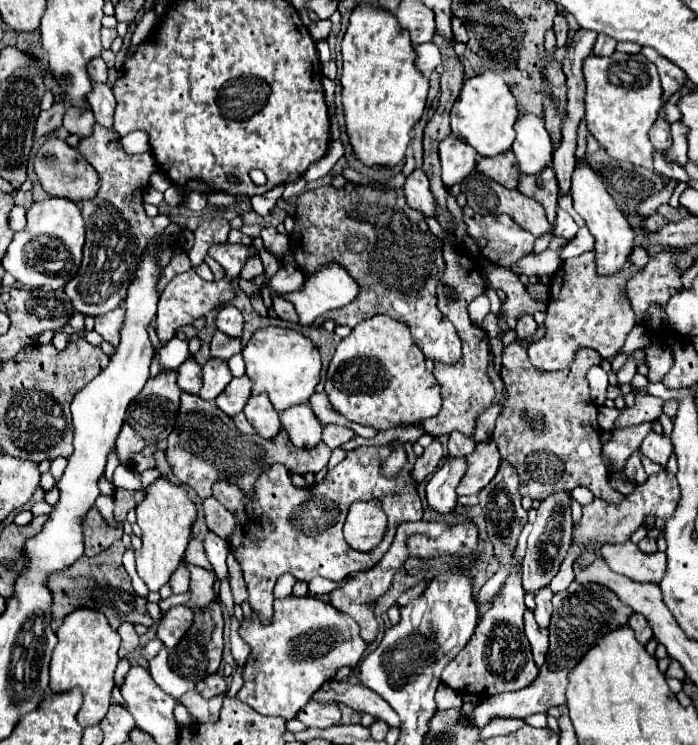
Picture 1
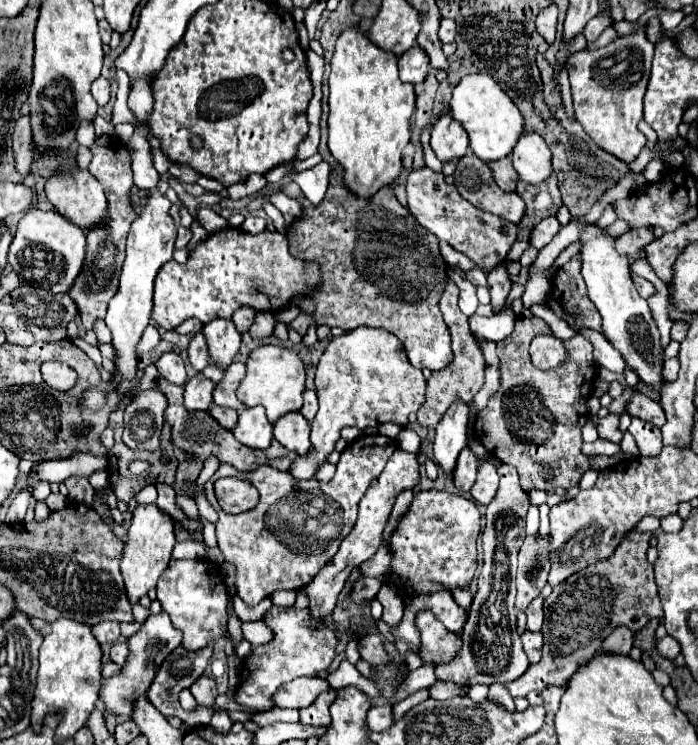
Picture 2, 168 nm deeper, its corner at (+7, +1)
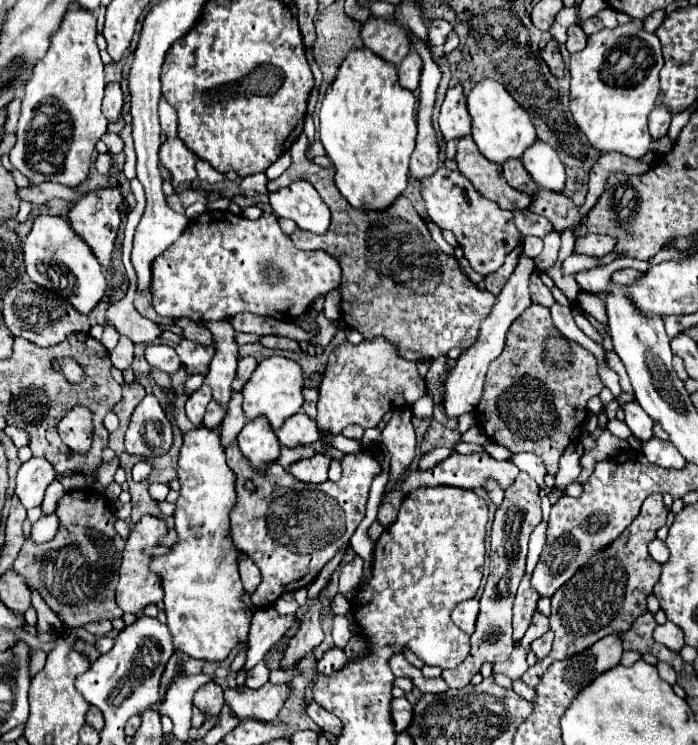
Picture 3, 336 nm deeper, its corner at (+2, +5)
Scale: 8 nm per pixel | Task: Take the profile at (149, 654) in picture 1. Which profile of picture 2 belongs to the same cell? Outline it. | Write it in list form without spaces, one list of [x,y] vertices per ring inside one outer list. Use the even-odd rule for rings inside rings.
[[[124,640],[114,642],[112,648],[110,648],[110,660],[116,662],[116,664],[124,664],[126,656],[128,656],[128,644]]]

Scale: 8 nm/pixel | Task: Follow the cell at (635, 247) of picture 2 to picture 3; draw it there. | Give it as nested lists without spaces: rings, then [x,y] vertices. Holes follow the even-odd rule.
[[[585,234],[577,240],[575,252],[603,258],[615,250],[615,238],[613,236],[599,236],[599,234]]]

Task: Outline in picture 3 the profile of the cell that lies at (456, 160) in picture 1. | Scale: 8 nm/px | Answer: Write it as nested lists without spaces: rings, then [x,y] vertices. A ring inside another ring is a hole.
[[[457,86],[447,90],[447,96],[439,112],[439,128],[443,132],[445,142],[455,138],[459,140],[471,134],[471,120],[465,106],[465,96],[463,96],[463,90]]]

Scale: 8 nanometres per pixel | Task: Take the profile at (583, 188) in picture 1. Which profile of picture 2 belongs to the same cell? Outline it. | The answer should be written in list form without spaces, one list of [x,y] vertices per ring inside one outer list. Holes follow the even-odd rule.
[[[590,224],[580,236],[580,242],[584,244],[582,254],[580,254],[582,256],[582,276],[588,286],[588,296],[602,316],[604,338],[622,354],[626,366],[634,374],[638,374],[638,378],[650,390],[660,392],[664,386],[664,376],[662,376],[664,350],[660,344],[660,332],[650,314],[648,302],[640,298],[640,294],[636,292],[630,280],[628,256],[620,256],[614,250],[614,240],[616,238],[608,236],[602,228],[594,224]]]

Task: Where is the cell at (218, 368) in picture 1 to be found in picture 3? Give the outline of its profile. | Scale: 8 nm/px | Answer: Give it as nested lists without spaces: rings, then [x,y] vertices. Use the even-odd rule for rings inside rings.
[[[203,384],[199,390],[195,390],[195,392],[191,392],[191,396],[189,396],[189,400],[187,400],[187,404],[185,404],[185,410],[187,410],[187,418],[195,424],[195,426],[199,426],[201,422],[203,422],[203,416],[205,416],[205,408],[207,408],[207,404],[211,402],[211,388],[207,386],[207,384]]]

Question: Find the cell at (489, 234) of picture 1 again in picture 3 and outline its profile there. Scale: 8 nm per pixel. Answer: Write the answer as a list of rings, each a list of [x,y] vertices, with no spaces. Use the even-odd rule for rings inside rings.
[[[439,166],[435,174],[421,180],[421,196],[429,218],[441,230],[451,230],[457,236],[457,242],[463,248],[471,268],[483,276],[495,272],[503,264],[505,256],[519,244],[521,234],[515,226],[513,212],[501,210],[495,206],[495,202],[479,194],[461,172]]]

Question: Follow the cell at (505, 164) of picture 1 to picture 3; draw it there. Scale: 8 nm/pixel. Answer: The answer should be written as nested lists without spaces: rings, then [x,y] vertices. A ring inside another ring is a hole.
[[[519,160],[503,162],[503,176],[509,182],[509,186],[513,186],[515,190],[521,190],[525,194],[533,194],[537,190],[535,182],[529,178],[527,170],[523,168],[523,164]]]

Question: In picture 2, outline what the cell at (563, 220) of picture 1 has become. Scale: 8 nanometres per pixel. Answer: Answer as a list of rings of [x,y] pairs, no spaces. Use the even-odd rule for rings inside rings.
[[[554,216],[544,218],[542,222],[538,222],[538,224],[534,226],[534,230],[532,230],[532,234],[530,234],[530,244],[532,244],[534,248],[542,250],[542,248],[558,234],[558,230],[560,230],[560,224],[558,224],[558,220],[556,220]]]

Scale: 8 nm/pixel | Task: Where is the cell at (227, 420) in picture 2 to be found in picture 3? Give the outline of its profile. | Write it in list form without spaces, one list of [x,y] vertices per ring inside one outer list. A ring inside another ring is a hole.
[[[213,400],[213,402],[207,406],[207,412],[205,412],[205,420],[203,420],[203,424],[205,424],[207,428],[217,428],[217,426],[223,422],[225,414],[227,414],[227,410],[225,410],[219,402]]]

